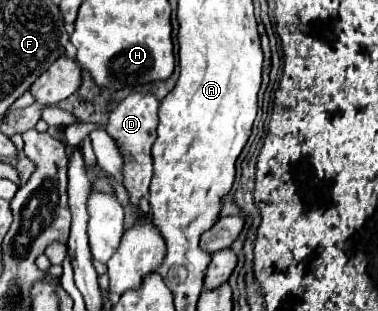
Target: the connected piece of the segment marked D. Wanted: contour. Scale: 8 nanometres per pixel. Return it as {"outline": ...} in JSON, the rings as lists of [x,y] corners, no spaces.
{"outline":[[[131,94],[121,104],[111,112],[109,122],[107,122],[107,132],[115,142],[119,144],[119,150],[125,158],[125,188],[129,190],[131,204],[137,206],[137,200],[147,194],[149,190],[149,180],[153,174],[153,158],[151,158],[151,146],[155,142],[155,130],[157,130],[157,108],[159,102],[155,100],[153,94]]]}

